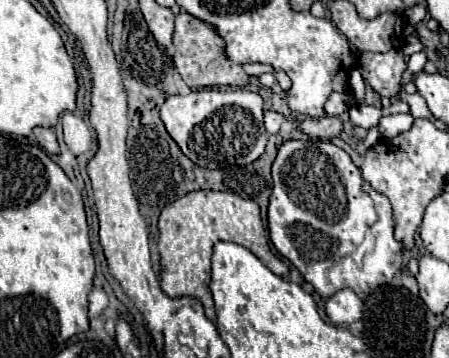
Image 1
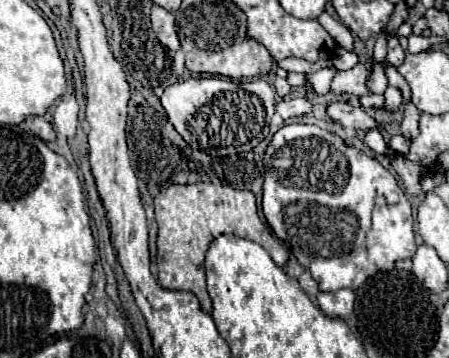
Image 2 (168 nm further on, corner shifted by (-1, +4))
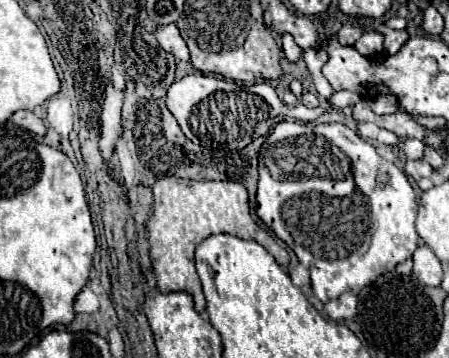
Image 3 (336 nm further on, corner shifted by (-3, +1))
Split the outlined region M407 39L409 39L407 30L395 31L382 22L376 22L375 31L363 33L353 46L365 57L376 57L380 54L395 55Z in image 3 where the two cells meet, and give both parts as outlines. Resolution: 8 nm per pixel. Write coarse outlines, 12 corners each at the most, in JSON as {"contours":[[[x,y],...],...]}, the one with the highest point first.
{"contours":[[[382,22],[375,32],[383,35],[383,54],[395,55],[409,39],[407,30],[395,31]],[[363,33],[353,46],[365,57],[384,52],[383,35]]]}

